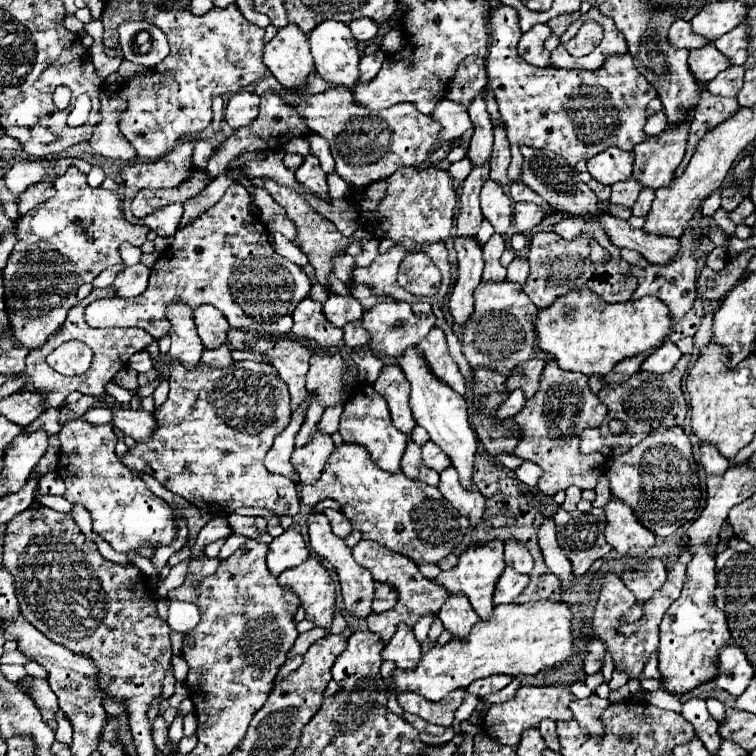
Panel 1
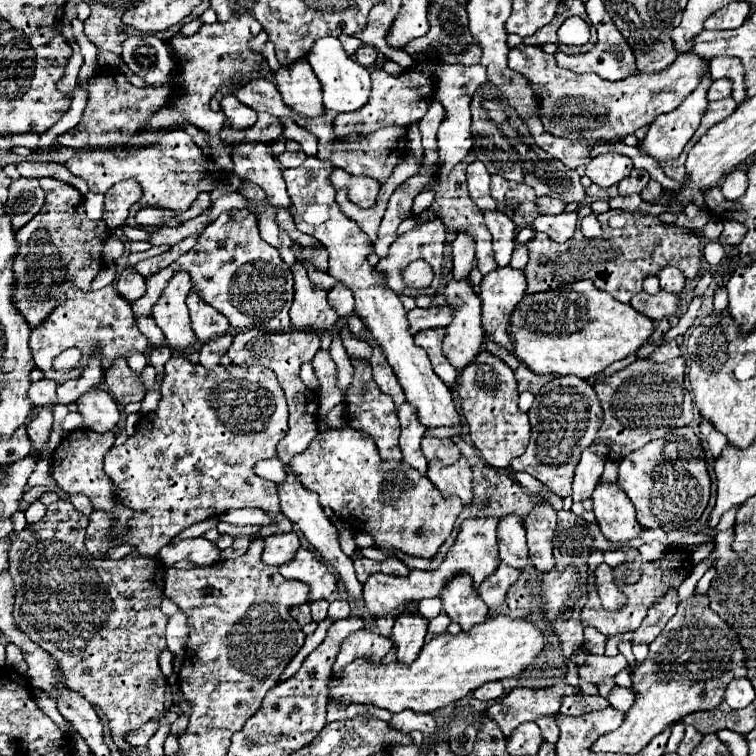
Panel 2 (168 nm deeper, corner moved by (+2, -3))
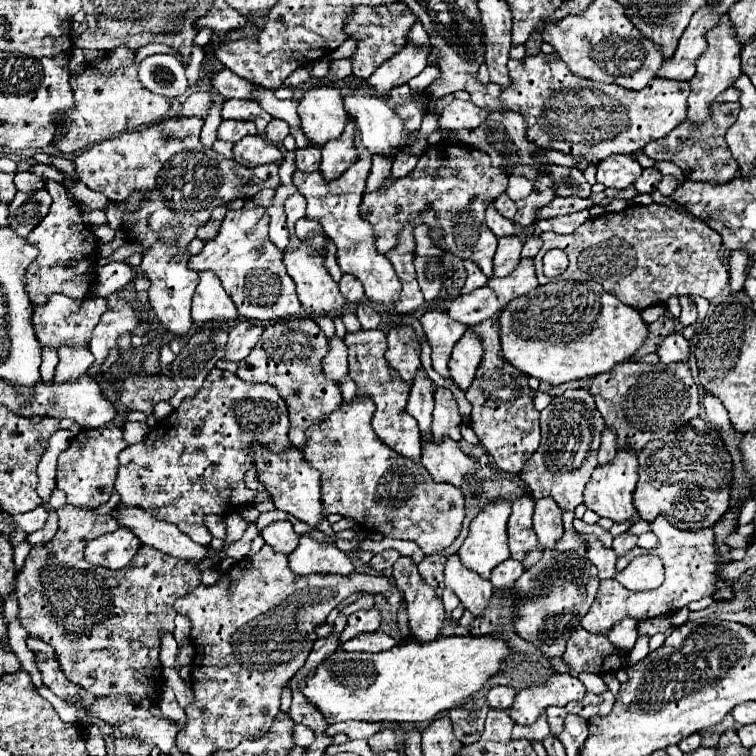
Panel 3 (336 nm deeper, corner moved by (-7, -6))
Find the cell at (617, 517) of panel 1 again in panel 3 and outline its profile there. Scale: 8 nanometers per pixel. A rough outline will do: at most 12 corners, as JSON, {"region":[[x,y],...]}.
{"region":[[617,452],[599,464],[585,506],[613,522],[635,514],[637,454]]}

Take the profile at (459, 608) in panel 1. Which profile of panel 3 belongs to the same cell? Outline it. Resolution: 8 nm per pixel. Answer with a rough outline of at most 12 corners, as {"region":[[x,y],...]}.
{"region":[[447,558],[445,586],[475,616],[487,610],[493,584]]}

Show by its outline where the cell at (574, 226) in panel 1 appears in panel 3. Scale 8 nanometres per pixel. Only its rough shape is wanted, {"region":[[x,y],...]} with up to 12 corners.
{"region":[[589,210],[539,220],[537,228],[557,234],[575,232],[589,218]]}

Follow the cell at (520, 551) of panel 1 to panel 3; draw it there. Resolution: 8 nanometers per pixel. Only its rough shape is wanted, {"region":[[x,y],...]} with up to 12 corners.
{"region":[[513,500],[509,550],[515,560],[537,544],[531,524],[535,500]]}

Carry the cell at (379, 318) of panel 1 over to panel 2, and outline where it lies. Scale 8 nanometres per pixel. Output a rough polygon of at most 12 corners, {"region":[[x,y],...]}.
{"region":[[448,305],[408,311],[412,335],[446,327],[452,321]]}

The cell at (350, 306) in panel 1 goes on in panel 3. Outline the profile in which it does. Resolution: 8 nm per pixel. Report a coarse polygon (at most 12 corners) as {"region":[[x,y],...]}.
{"region":[[345,274],[339,282],[349,304],[363,302],[363,284]]}

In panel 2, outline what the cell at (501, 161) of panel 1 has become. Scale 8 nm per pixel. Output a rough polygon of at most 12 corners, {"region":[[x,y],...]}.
{"region":[[492,175],[490,191],[500,203],[504,201],[510,181]]}

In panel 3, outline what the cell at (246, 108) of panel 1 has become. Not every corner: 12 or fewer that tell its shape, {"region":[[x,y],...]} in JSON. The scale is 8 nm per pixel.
{"region":[[255,100],[223,104],[223,120],[251,120],[263,134],[271,116]]}

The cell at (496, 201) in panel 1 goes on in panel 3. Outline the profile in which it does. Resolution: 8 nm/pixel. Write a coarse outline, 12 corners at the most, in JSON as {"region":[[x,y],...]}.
{"region":[[499,238],[493,276],[509,276],[521,258],[521,240]]}

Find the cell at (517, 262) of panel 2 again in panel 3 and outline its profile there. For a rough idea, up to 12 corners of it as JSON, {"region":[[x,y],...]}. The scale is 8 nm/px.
{"region":[[527,236],[521,256],[535,258],[541,248],[539,236]]}

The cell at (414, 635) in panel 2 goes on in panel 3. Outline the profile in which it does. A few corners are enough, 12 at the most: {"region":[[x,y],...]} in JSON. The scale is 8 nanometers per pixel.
{"region":[[411,558],[393,564],[417,642],[435,640],[445,620],[441,598]]}

